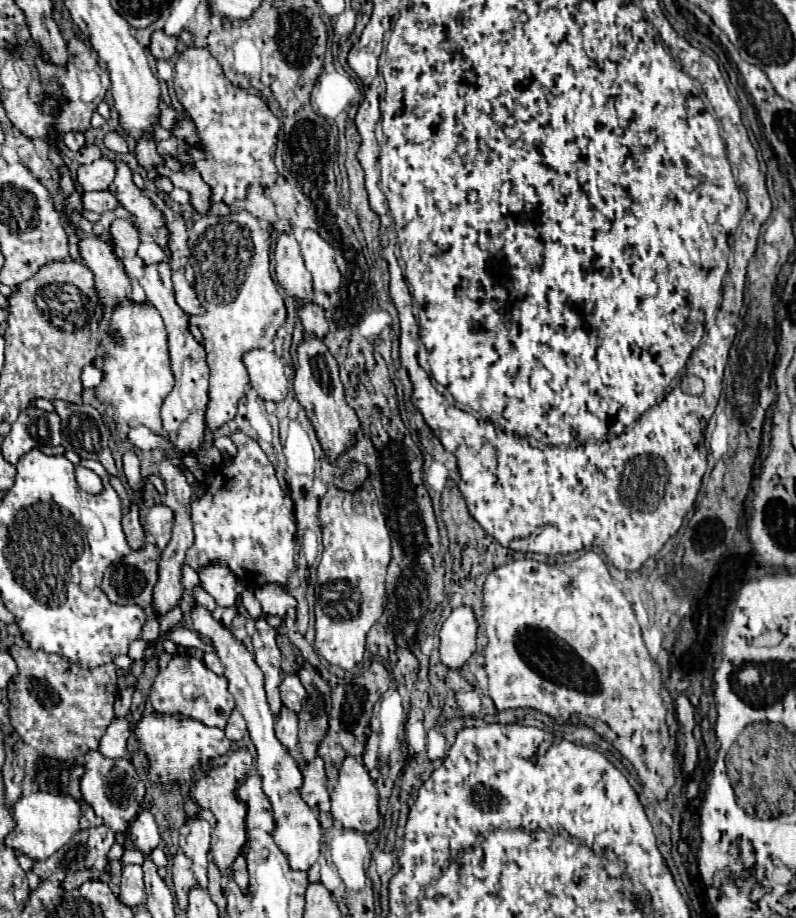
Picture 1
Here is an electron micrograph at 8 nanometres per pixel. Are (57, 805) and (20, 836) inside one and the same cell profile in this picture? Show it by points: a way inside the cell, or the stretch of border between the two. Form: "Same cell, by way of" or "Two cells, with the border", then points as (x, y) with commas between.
Same cell, by way of (22, 838)

